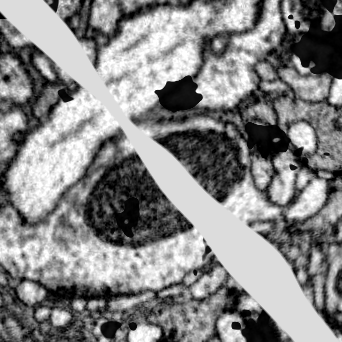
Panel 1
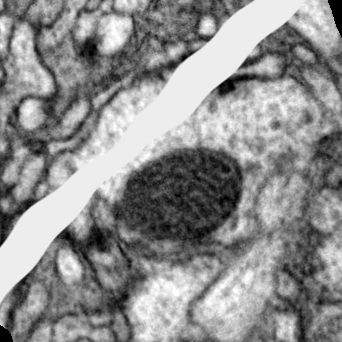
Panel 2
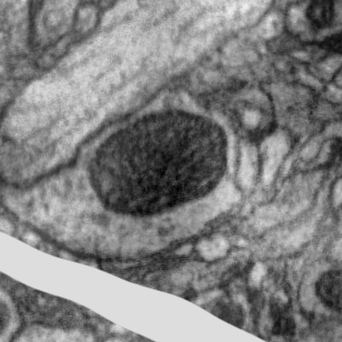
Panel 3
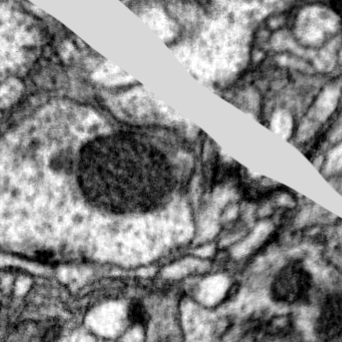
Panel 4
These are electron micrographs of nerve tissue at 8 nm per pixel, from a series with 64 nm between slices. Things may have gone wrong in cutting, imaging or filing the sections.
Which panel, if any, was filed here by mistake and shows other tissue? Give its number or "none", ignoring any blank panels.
none

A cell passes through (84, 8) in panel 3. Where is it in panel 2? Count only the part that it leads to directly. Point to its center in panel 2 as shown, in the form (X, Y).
(286, 288)

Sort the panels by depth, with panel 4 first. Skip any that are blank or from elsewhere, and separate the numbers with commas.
4, 2, 1, 3

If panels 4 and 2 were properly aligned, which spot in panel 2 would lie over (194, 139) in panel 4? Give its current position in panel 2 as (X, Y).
(131, 252)

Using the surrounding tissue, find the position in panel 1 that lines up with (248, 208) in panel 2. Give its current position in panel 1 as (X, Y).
(94, 165)

